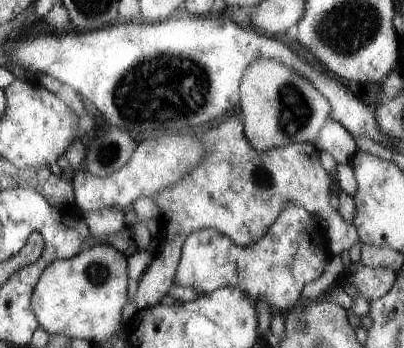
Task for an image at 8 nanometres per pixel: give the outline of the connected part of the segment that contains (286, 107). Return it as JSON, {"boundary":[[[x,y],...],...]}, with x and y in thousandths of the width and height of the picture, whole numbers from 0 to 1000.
{"boundary":[[[626,175],[592,239],[584,319],[614,411],[641,437],[725,411],[775,408],[814,345],[817,299],[755,221],[696,175]]]}

